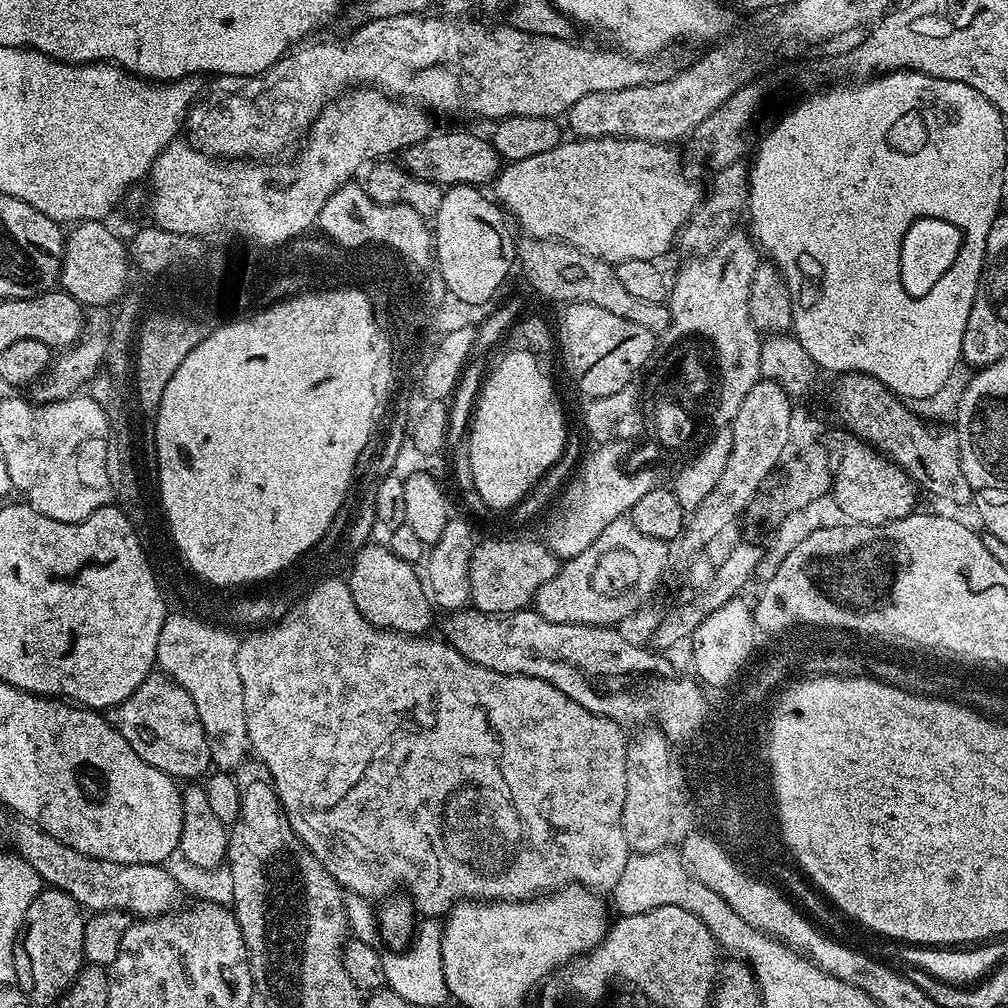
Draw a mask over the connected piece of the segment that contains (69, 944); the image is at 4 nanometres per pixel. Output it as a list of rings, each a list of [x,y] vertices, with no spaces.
[[[45,887],[30,902],[30,910],[26,910],[24,927],[16,941],[16,978],[15,983],[21,992],[32,1001],[33,1005],[40,1004],[55,1005],[59,1001],[62,993],[74,982],[74,978],[85,967],[84,947],[82,938],[84,937],[84,922],[86,916],[82,911],[80,904],[70,898],[57,888]]]

